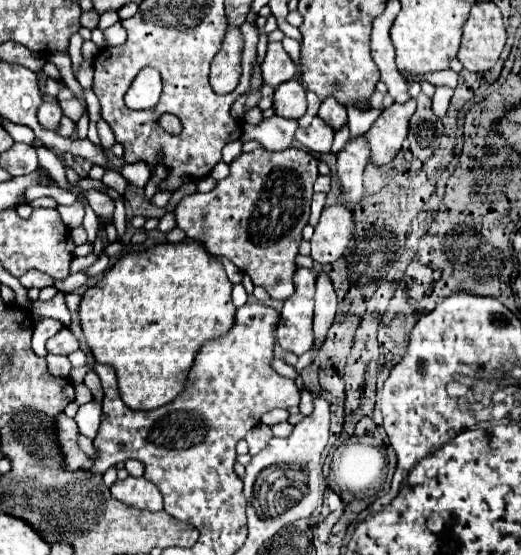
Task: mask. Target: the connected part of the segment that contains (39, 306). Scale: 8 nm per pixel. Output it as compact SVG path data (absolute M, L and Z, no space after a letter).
M58 292L58 294L56 294L52 300L48 300L48 302L36 300L36 302L32 304L32 312L40 314L40 316L44 316L44 318L56 318L56 320L60 320L66 328L68 328L70 322L72 322L72 314L70 314L70 310L68 310L68 306L66 306L66 302L64 302L64 294L62 294L62 292Z

